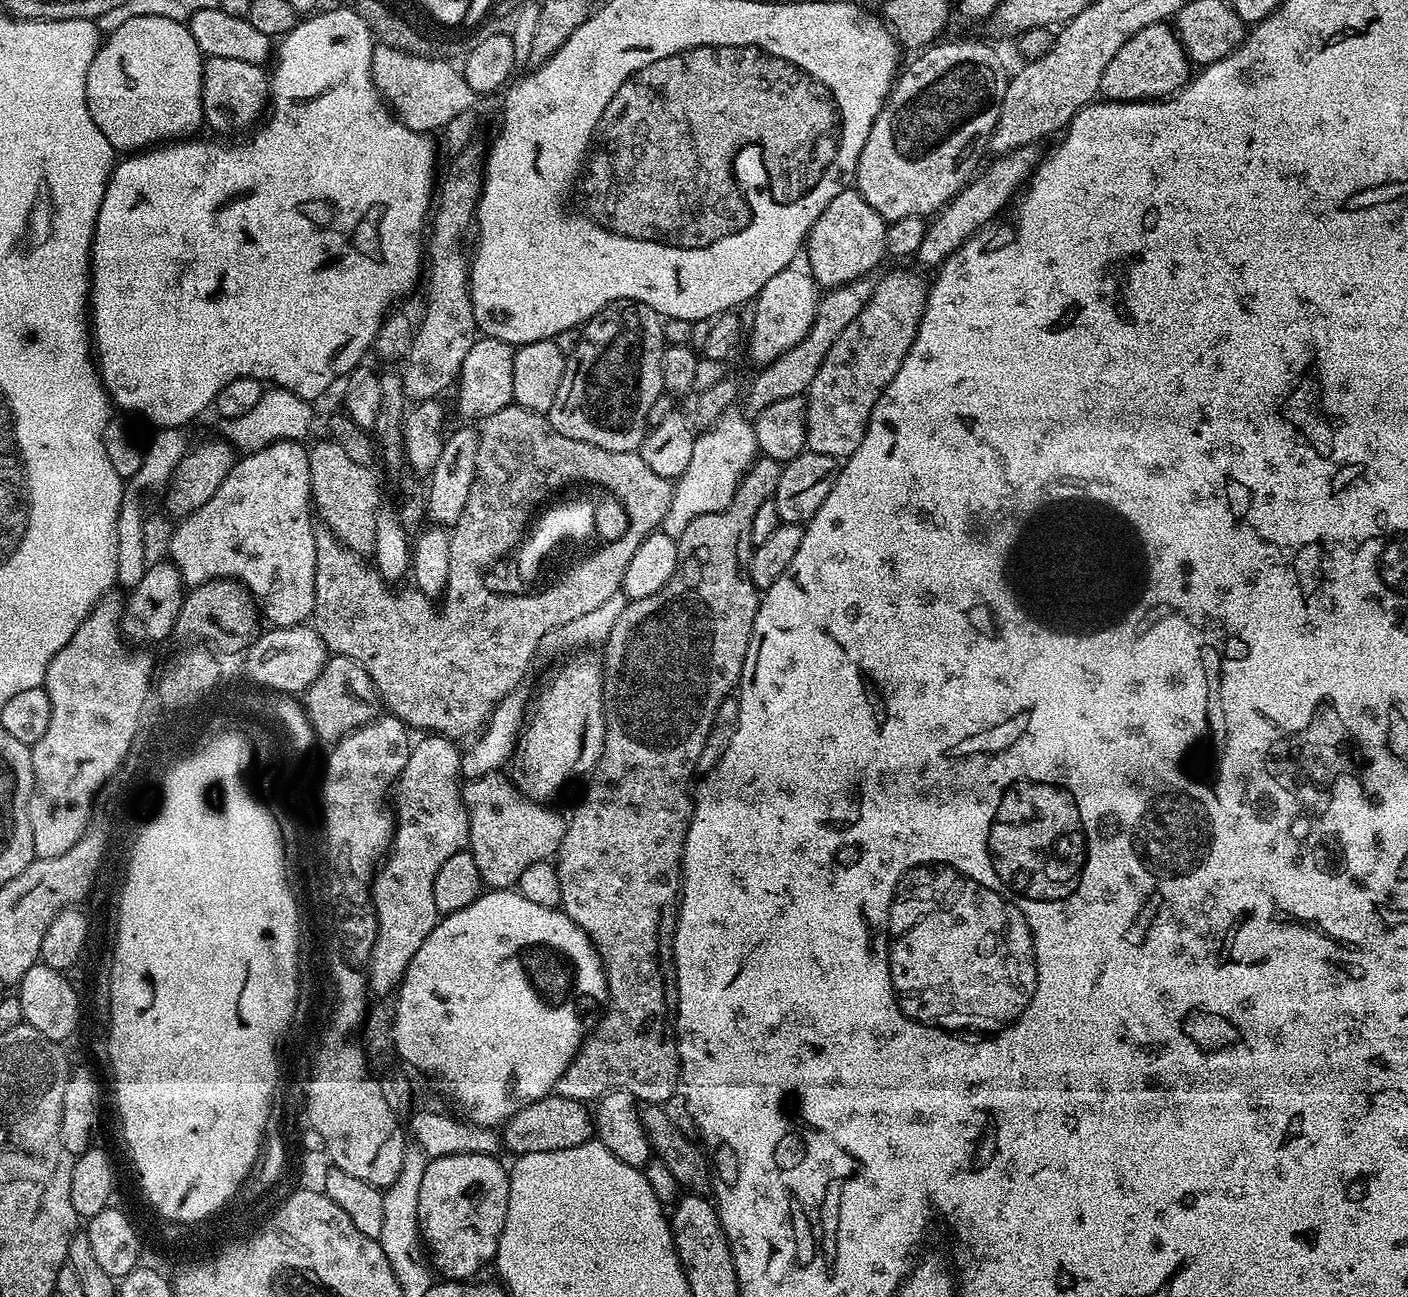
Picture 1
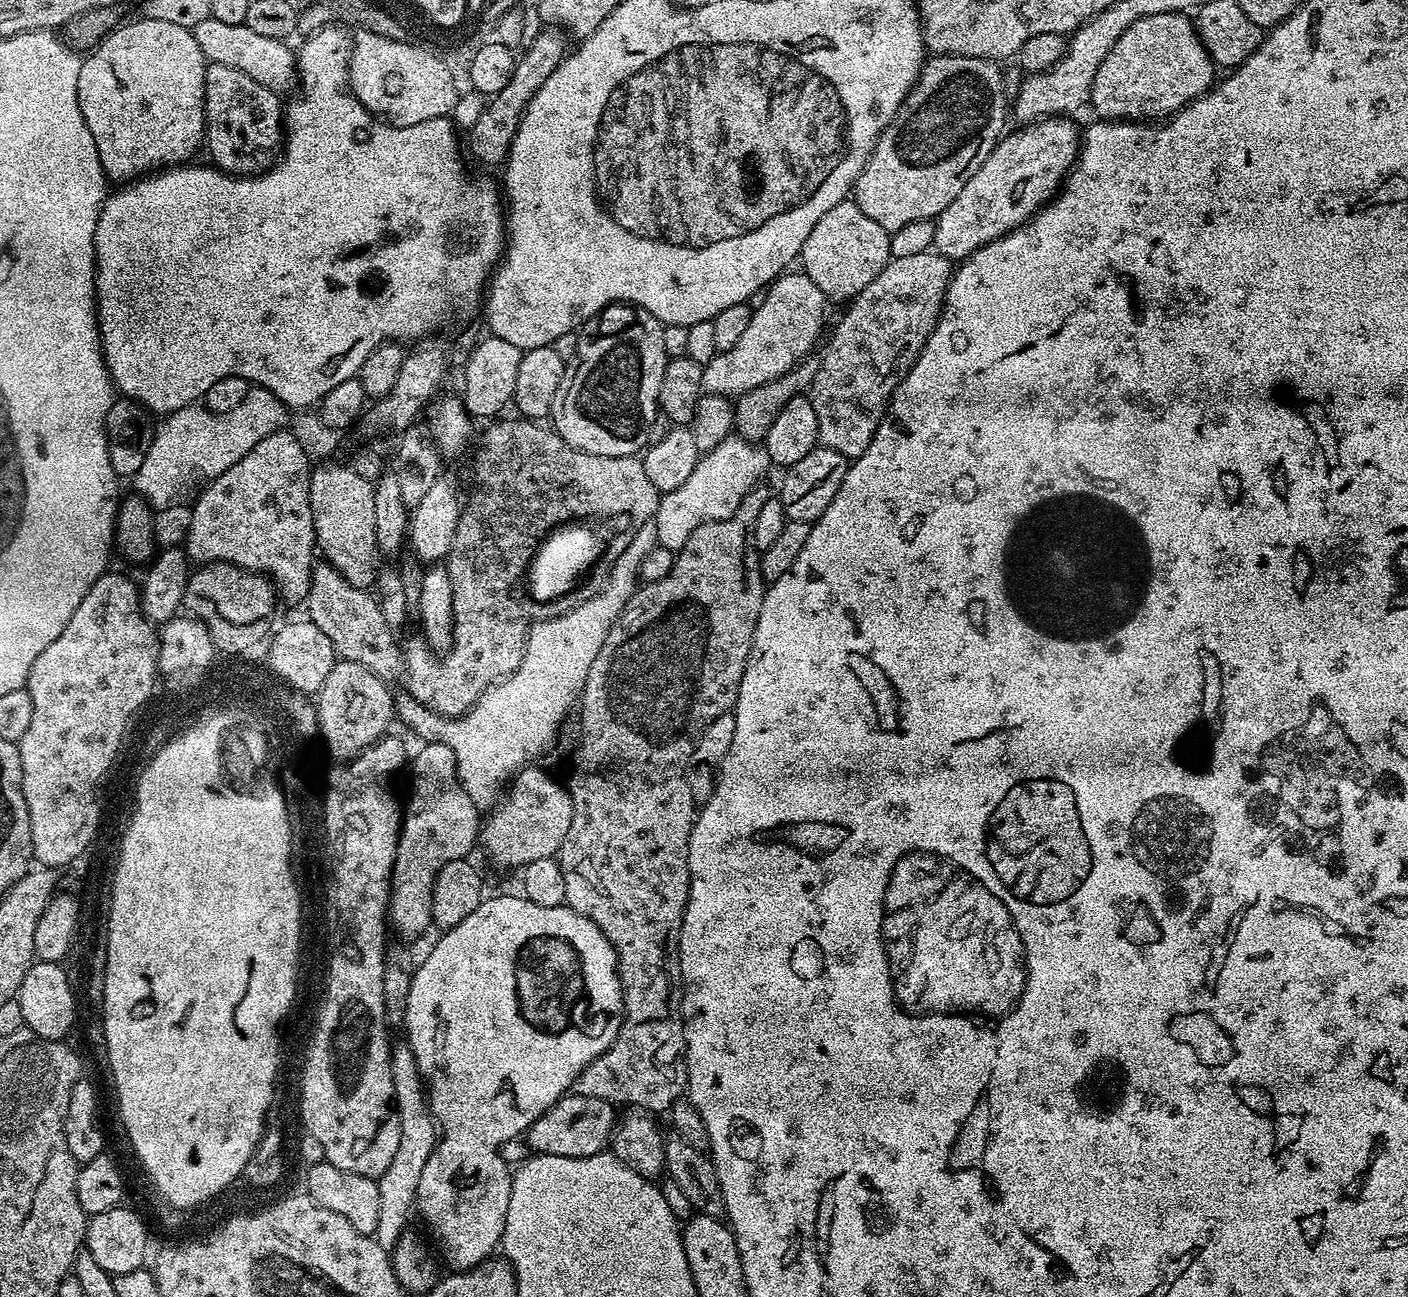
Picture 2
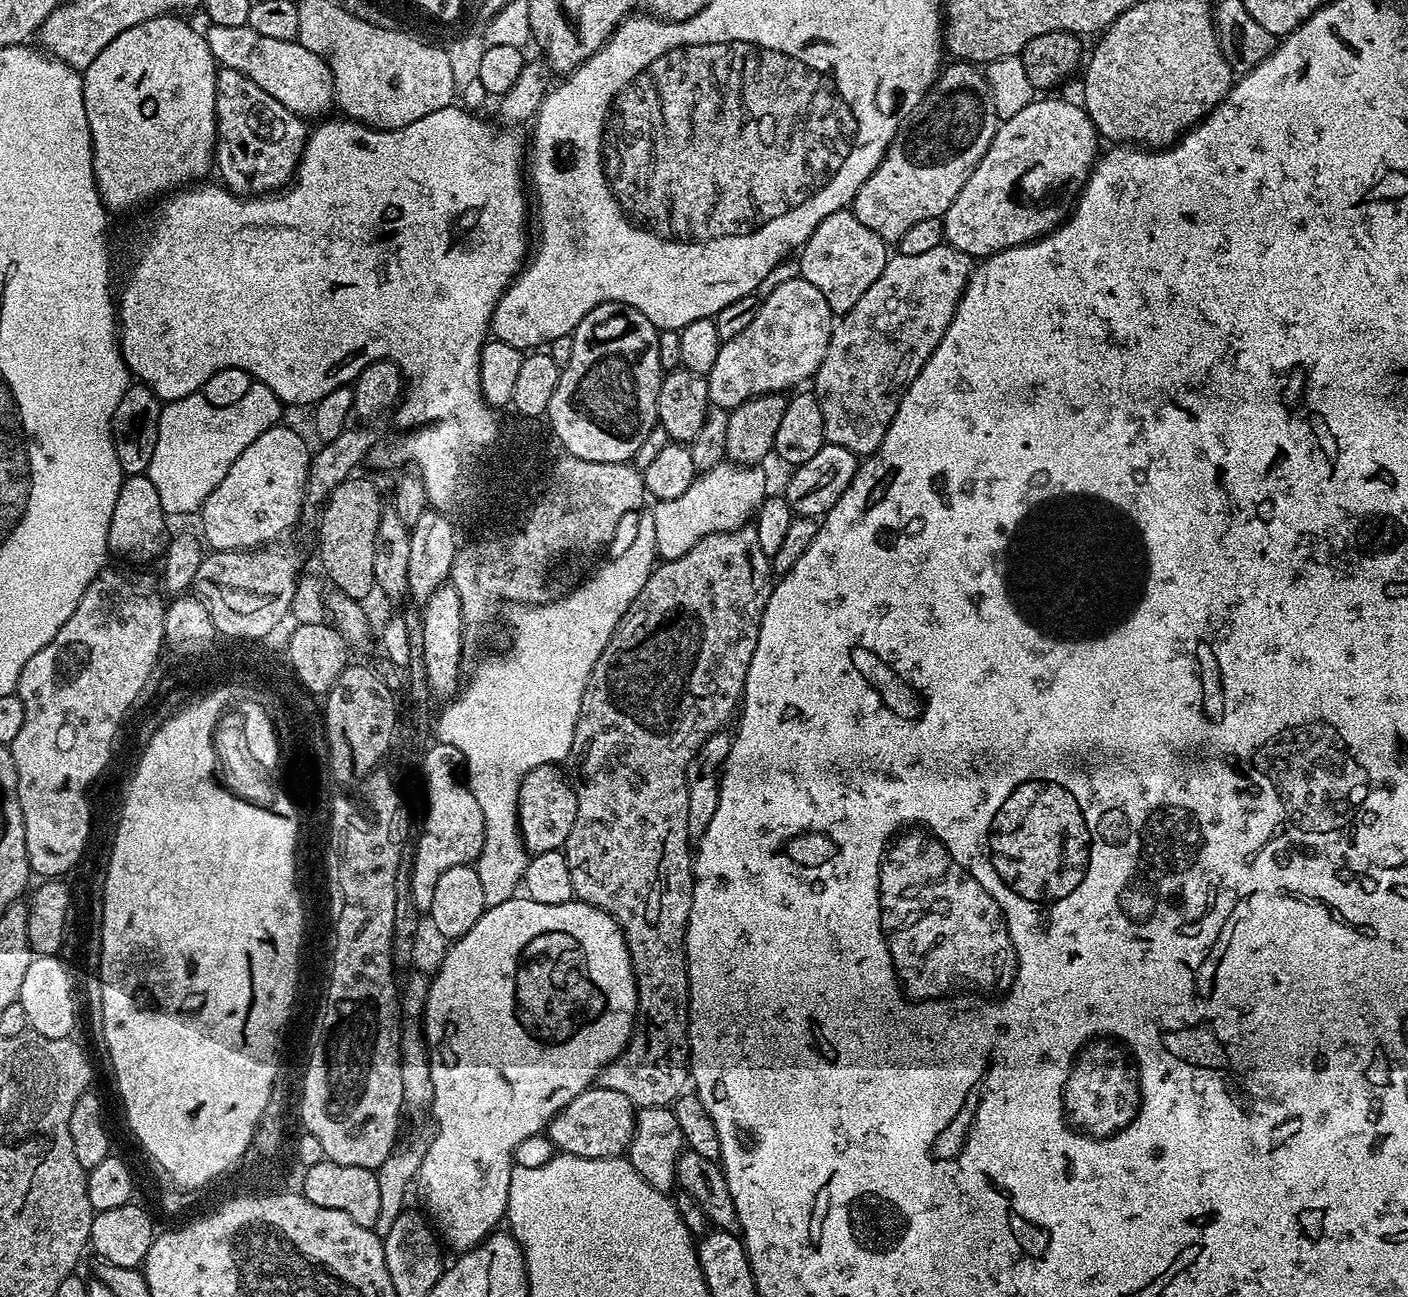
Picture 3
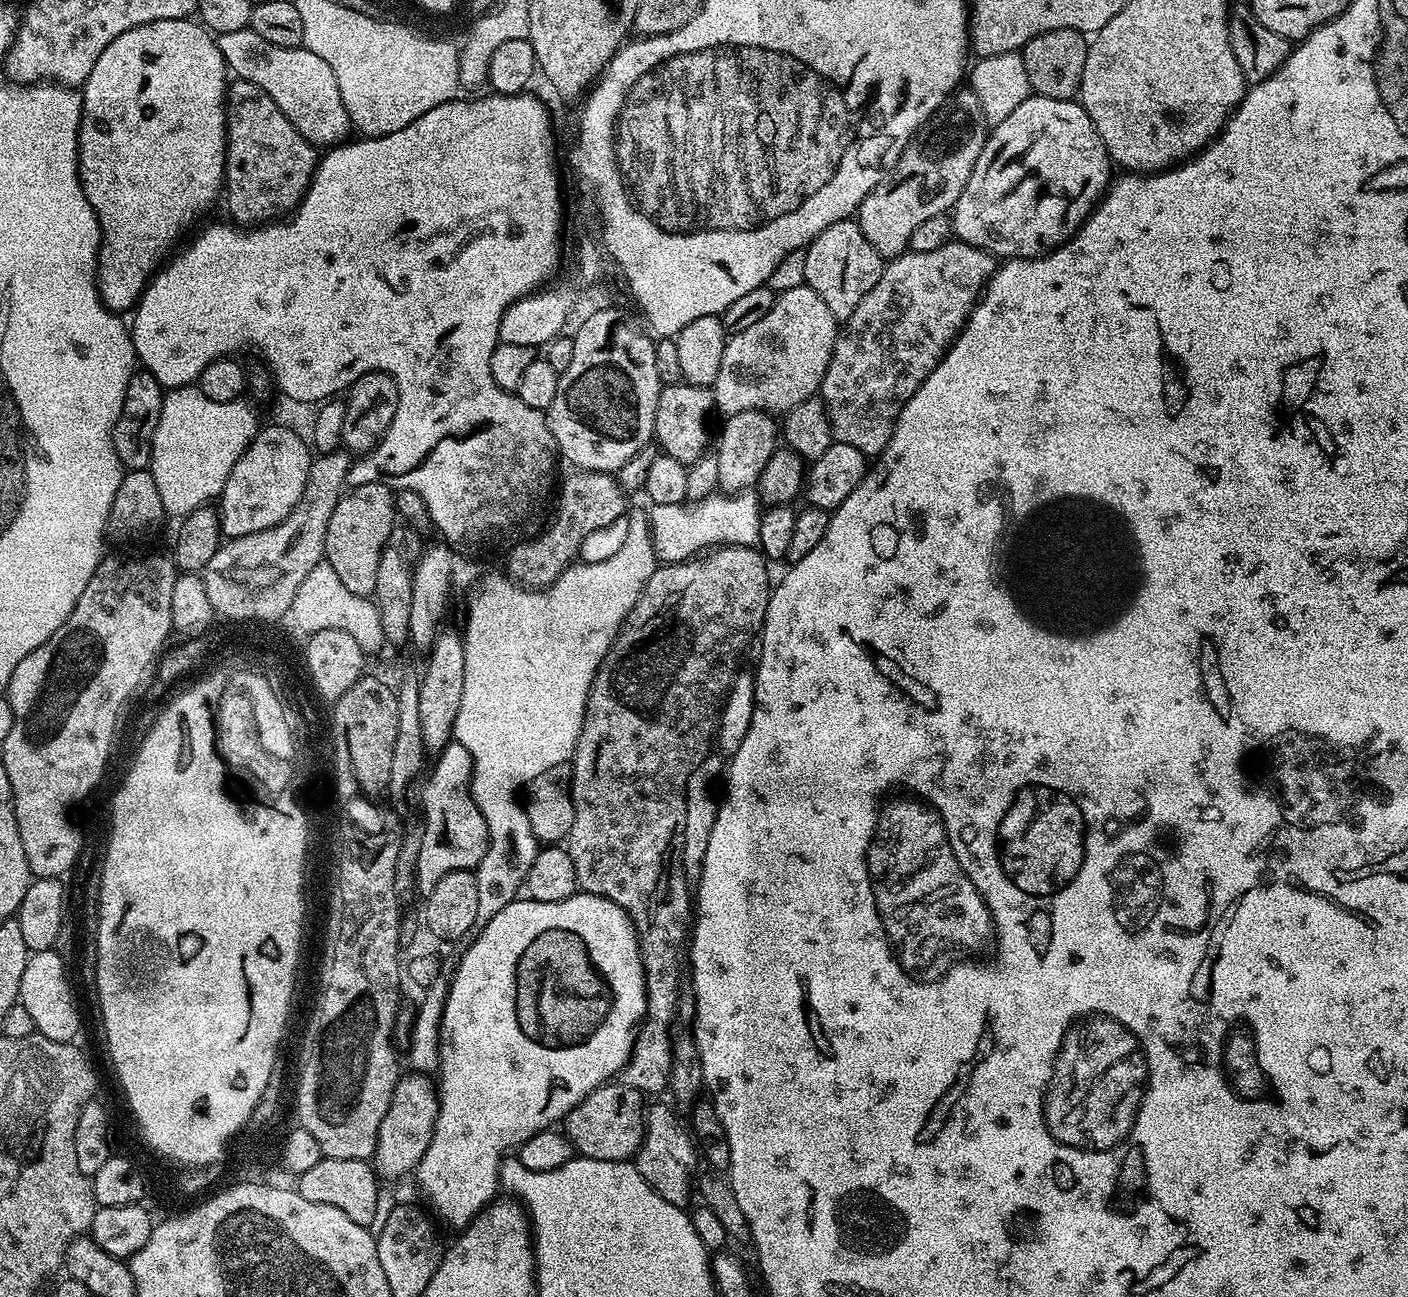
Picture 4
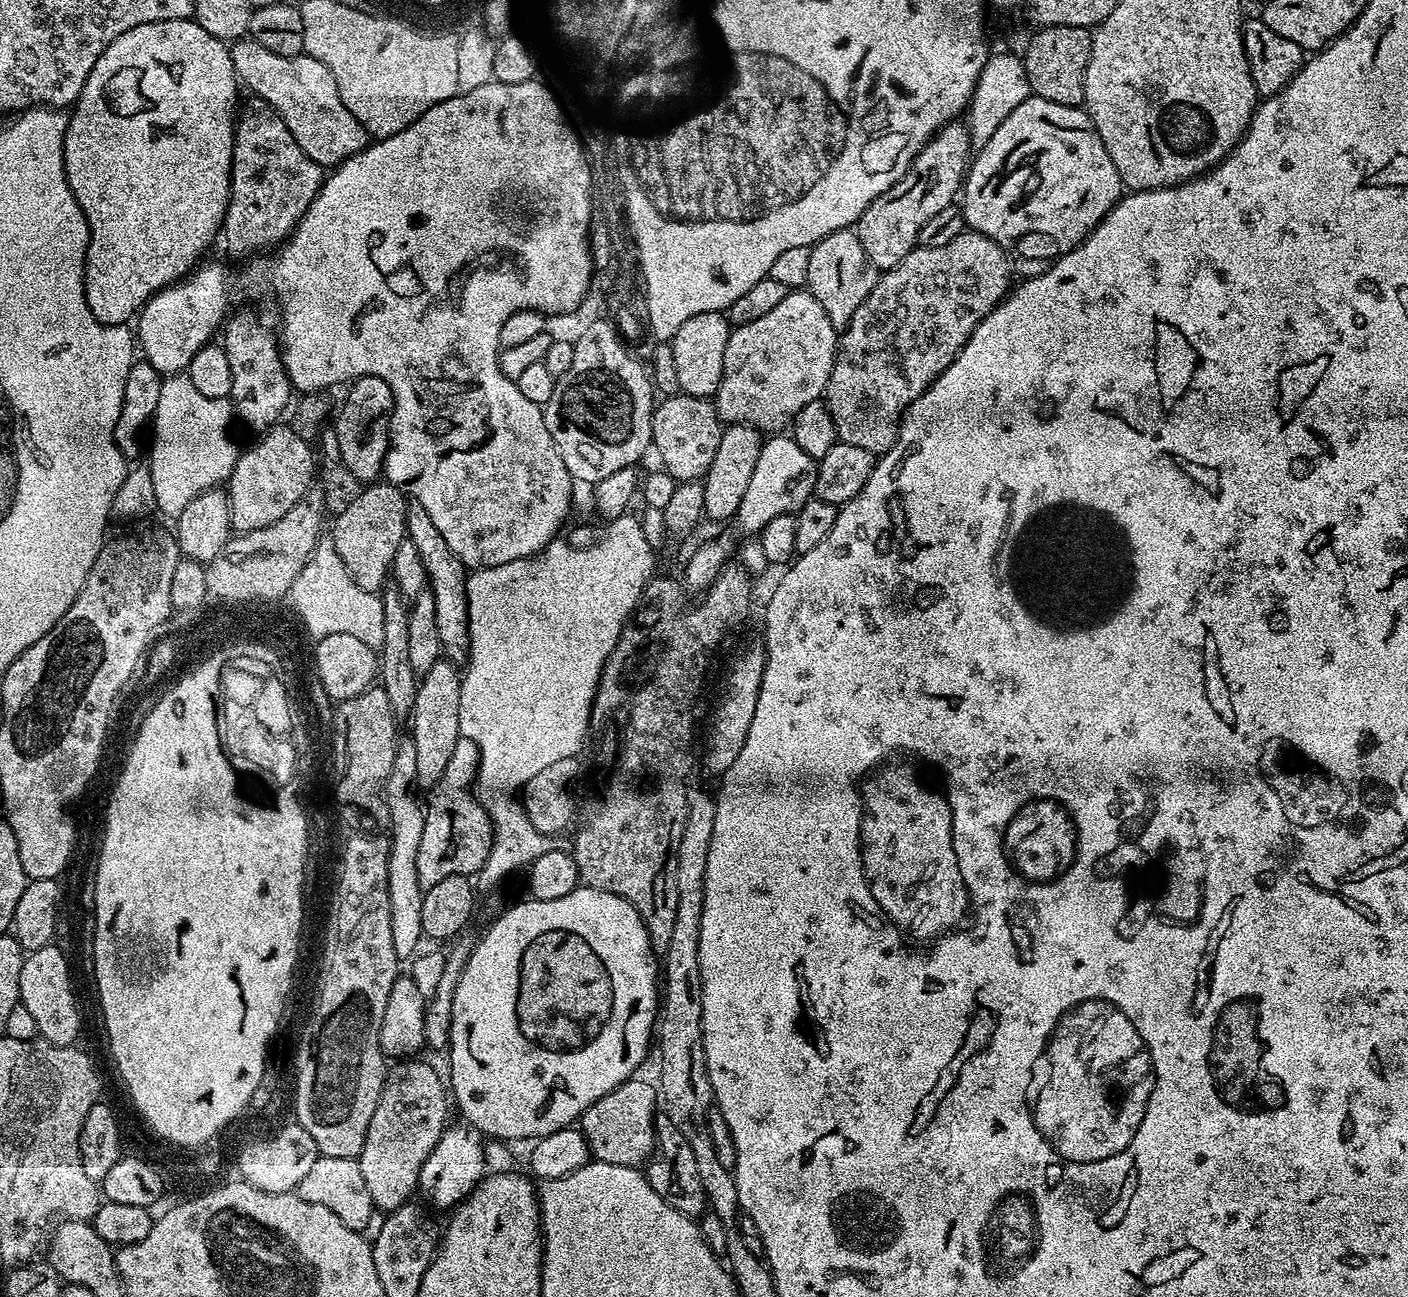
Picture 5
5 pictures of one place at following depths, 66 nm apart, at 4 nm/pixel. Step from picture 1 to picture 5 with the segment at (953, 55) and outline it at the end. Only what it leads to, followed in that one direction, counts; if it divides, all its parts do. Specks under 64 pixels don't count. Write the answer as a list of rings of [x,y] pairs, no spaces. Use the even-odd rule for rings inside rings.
[[[967,123],[945,124],[916,155],[906,174],[866,206],[854,225],[854,231],[858,242],[862,242],[862,250],[866,250],[866,258],[870,258],[877,270],[885,273],[898,266],[906,254],[918,247],[916,239],[922,226],[926,226],[934,214],[954,203],[965,182],[973,148]]]

